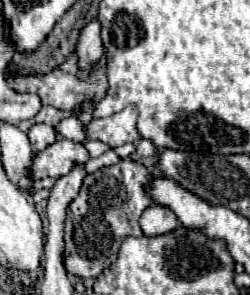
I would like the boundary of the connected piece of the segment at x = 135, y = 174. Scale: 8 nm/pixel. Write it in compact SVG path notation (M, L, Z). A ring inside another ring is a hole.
M130 157L122 159L119 164L105 166L95 174L85 176L83 188L79 196L71 202L65 222L65 252L69 274L81 278L99 276L109 264L117 260L119 246L127 236L141 236L139 218L143 210L153 204L153 198L147 192L149 184L151 172ZM97 208L101 216L97 220L87 220L93 210L97 212Z

